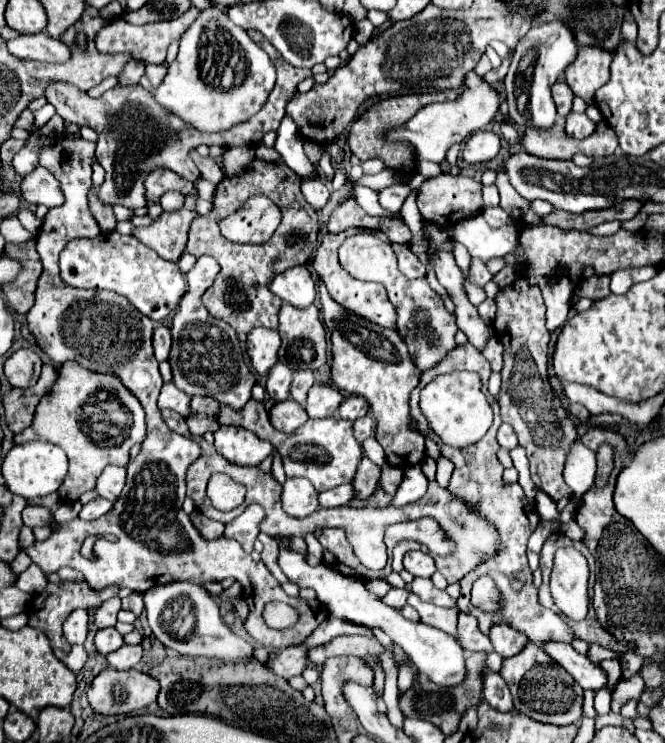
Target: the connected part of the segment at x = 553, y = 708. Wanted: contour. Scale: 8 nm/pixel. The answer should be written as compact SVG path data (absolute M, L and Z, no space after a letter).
M528 642L520 654L506 658L500 674L510 686L514 708L526 714L528 718L556 726L568 726L582 718L584 694L580 684L558 662L548 658L548 654L544 654L538 644Z

